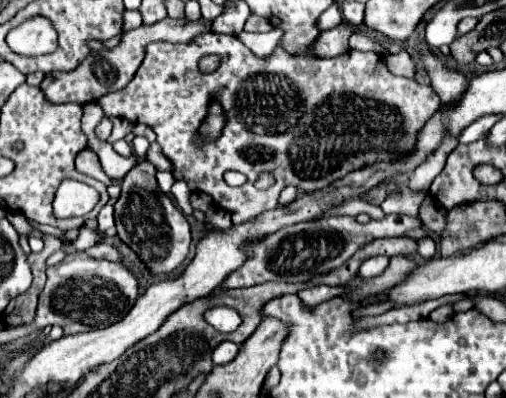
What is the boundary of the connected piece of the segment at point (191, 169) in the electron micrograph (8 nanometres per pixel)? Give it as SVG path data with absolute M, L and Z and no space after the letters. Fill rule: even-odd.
M204 32L188 44L148 44L146 58L130 84L118 92L104 94L98 104L108 118L118 116L132 124L150 126L156 132L162 154L172 162L174 178L184 180L192 192L210 194L214 204L230 212L234 224L240 224L264 210L276 208L278 194L286 184L294 184L304 192L314 192L362 164L402 156L414 146L414 136L424 120L438 110L438 94L430 86L420 86L416 80L394 76L386 68L384 58L376 56L376 52L350 50L334 58L316 58L306 54L290 56L280 48L268 58L262 58L234 34ZM210 52L222 56L220 68L212 74L202 74L198 70L198 60ZM212 102L218 102L224 108L226 124L216 140L198 144L198 132ZM226 170L246 174L248 184L242 188L228 186L222 178ZM262 172L274 176L274 184L266 190L254 186Z

